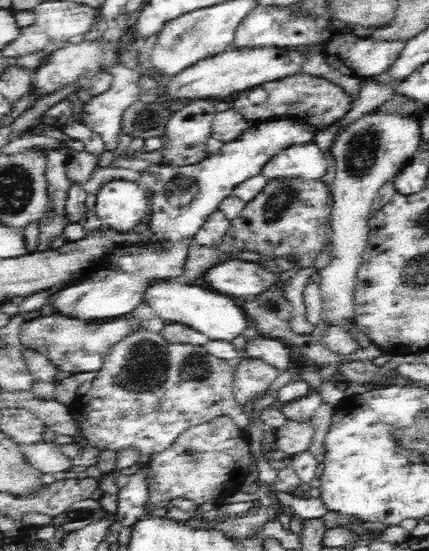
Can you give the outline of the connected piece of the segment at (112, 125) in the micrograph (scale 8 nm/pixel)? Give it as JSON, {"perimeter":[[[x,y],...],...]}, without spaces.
{"perimeter":[[[108,63],[103,66],[104,71],[108,71],[113,76],[112,86],[102,94],[93,97],[90,102],[82,105],[82,110],[76,113],[75,120],[78,120],[82,126],[90,128],[92,132],[100,134],[104,141],[104,150],[114,153],[118,147],[118,136],[121,130],[121,114],[133,102],[137,101],[139,93],[139,76],[142,75],[138,69],[130,69],[122,63]]]}

